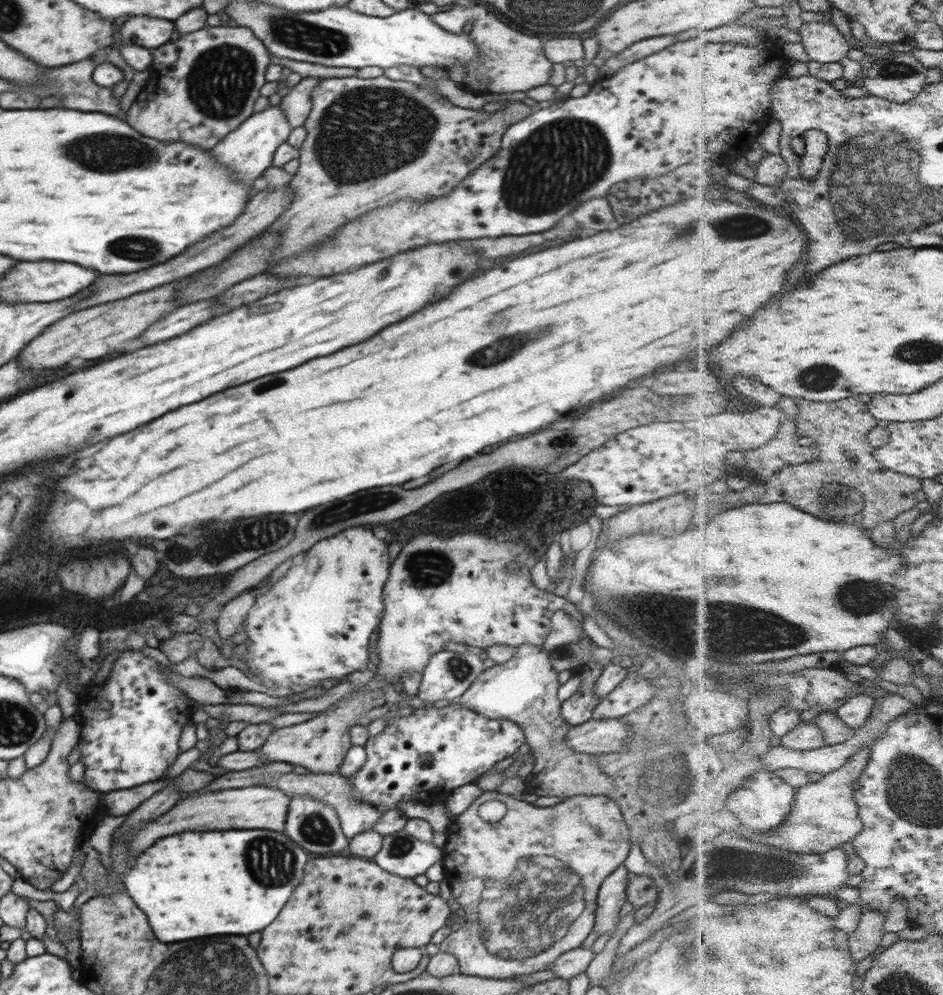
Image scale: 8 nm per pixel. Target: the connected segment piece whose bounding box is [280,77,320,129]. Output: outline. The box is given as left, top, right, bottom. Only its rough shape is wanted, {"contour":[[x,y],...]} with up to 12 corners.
{"contour":[[305,77],[282,97],[280,109],[292,129],[312,110],[318,77]]}

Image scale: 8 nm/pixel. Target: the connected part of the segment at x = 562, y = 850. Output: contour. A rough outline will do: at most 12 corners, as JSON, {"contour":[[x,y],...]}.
{"contour":[[486,791],[447,828],[468,976],[549,970],[630,831],[611,796]]}

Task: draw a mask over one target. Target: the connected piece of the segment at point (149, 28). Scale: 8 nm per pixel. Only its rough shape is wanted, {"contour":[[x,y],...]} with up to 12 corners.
{"contour":[[134,16],[122,26],[122,44],[153,50],[168,43],[170,20]]}

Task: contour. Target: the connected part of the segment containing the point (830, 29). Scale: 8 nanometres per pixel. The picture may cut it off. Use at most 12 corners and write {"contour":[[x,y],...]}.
{"contour":[[811,21],[800,28],[810,60],[840,62],[852,50],[838,26]]}

